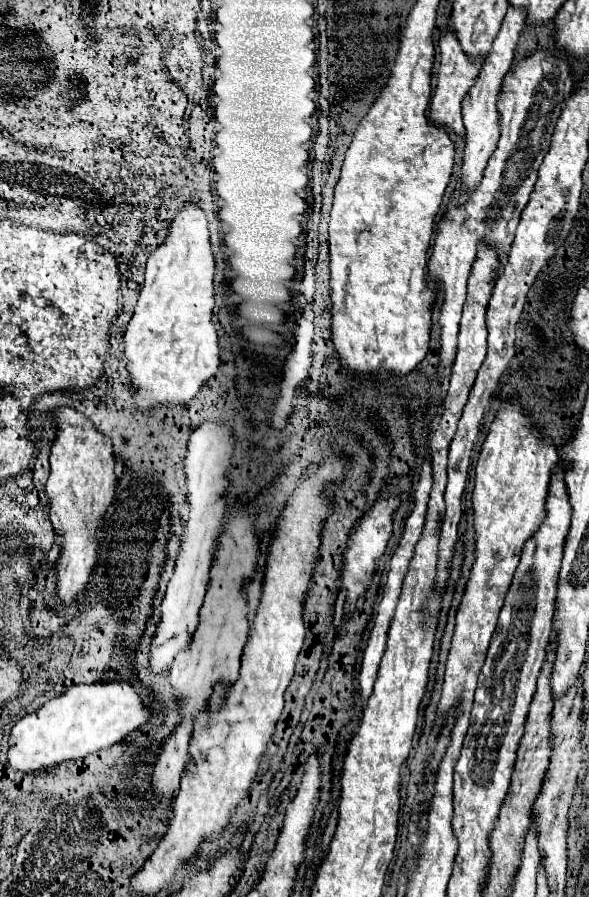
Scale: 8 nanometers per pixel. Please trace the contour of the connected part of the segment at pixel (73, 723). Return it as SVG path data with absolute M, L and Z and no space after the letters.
M130 682L76 684L64 694L42 704L38 710L28 712L12 726L8 766L32 772L52 768L66 760L84 758L86 754L120 742L126 734L140 728L148 720L148 714L150 712L144 708Z

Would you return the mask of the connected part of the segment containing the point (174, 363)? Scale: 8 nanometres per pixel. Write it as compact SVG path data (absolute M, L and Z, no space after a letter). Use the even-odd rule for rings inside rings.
M184 206L172 220L168 238L146 262L146 282L134 316L124 332L130 390L138 412L162 404L188 406L218 370L218 334L212 324L214 256L208 240L208 220L198 206Z

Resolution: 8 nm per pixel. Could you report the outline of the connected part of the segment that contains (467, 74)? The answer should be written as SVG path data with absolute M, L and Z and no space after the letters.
M446 30L440 38L440 68L438 68L438 82L436 90L430 102L430 120L442 128L450 128L454 134L464 138L464 124L462 124L462 114L460 114L460 104L468 90L474 86L476 76L482 68L480 60L468 60L464 52L460 52L460 44L456 44L454 36L450 30Z

